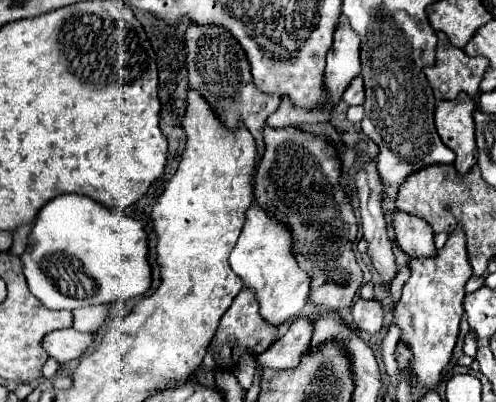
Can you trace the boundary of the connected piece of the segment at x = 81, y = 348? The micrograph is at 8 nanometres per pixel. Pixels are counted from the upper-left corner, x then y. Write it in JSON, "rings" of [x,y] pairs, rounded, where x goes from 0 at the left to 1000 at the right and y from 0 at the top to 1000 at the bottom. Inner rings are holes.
{"rings":[[[151,816],[111,821],[87,841],[87,866],[99,876],[103,891],[115,900],[139,900],[147,891],[159,891],[188,851],[192,831],[159,826]]]}

